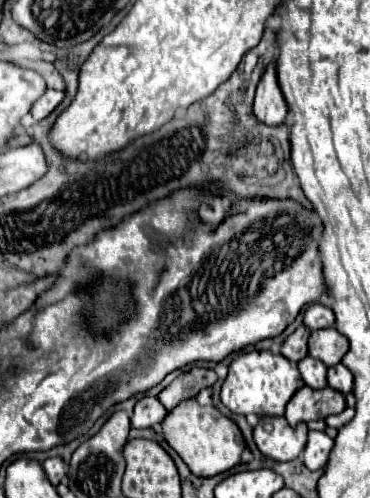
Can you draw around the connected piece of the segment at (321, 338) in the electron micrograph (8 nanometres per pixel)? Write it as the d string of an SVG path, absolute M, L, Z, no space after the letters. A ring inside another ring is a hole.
M336 328L314 330L308 340L308 354L322 360L326 366L334 366L348 352L348 340Z

